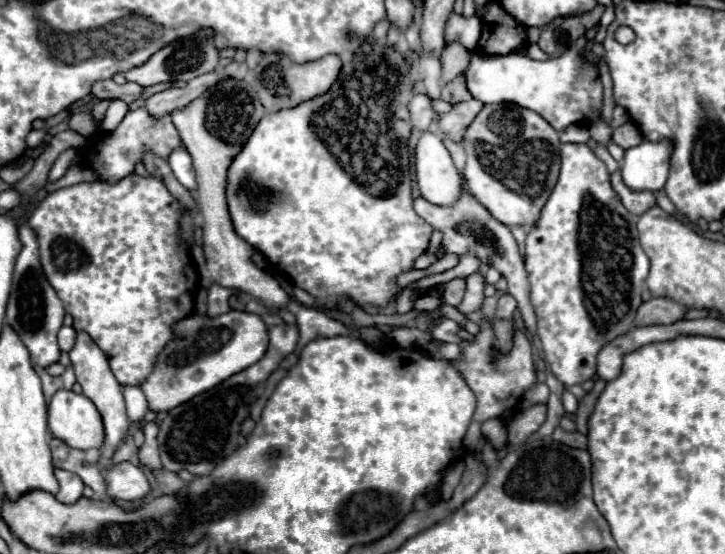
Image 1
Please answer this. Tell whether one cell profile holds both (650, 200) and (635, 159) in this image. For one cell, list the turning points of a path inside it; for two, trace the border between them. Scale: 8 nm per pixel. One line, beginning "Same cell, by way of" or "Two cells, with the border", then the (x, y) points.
Two cells, with the border (618, 171), (621, 174), (621, 180), (623, 181), (623, 184), (626, 187), (628, 187), (628, 189), (637, 192), (655, 192)

